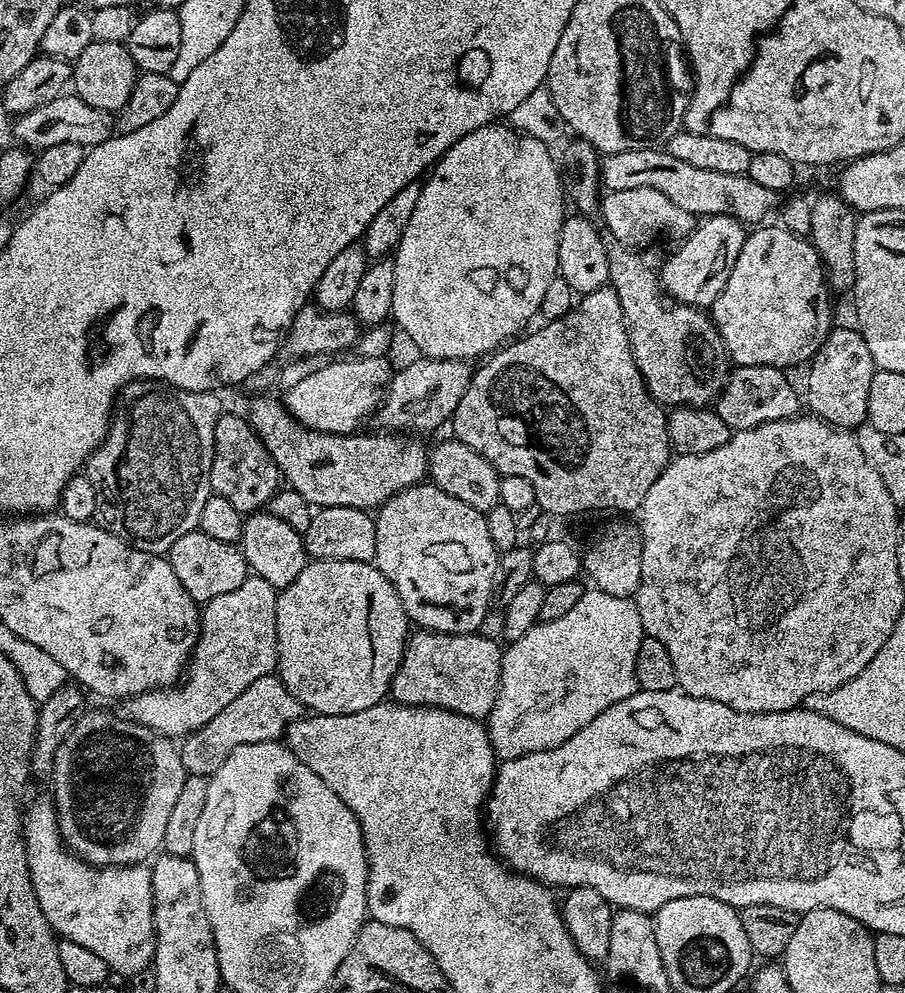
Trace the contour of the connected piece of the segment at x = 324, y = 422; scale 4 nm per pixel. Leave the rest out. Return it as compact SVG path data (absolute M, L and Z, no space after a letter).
M354 356L354 359L352 360L344 360L348 358L342 358L339 360L342 360L340 362L334 362L335 360L329 361L328 363L325 363L323 367L320 369L312 372L310 376L307 376L307 378L301 380L298 385L289 388L285 391L284 396L284 405L288 409L288 412L291 413L293 417L301 425L303 425L306 428L311 429L312 431L315 432L324 432L324 433L342 433L344 435L349 435L350 433L353 433L354 431L357 431L359 428L360 423L363 422L364 418L368 417L371 413L372 415L377 411L377 408L379 407L381 401L383 400L384 397L384 391L385 389L388 388L389 382L392 380L394 371L392 370L389 362L386 360L385 356L380 356L380 357L366 357L366 356Z

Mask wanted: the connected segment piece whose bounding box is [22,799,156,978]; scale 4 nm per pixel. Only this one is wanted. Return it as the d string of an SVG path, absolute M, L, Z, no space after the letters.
M51 799L36 800L27 808L22 812L26 858L46 922L60 940L78 942L78 946L98 954L115 975L138 977L156 955L151 867L144 862L118 868L86 864L64 845Z

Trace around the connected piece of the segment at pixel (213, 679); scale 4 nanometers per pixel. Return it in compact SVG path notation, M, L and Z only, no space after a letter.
M250 574L238 590L207 600L200 614L200 636L182 682L131 697L127 701L128 719L136 720L159 736L183 738L206 726L214 714L226 710L226 706L230 706L246 686L258 682L258 678L273 675L277 671L278 658L277 595L278 590L270 586L266 578Z

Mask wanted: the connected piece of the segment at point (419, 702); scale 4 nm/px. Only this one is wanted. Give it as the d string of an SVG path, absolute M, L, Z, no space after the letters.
M416 630L409 635L408 643L404 646L404 657L392 679L390 696L398 704L445 708L451 712L462 714L466 718L484 722L494 710L494 702L498 698L500 689L501 674L502 648L497 641L482 638L471 632L446 634L445 632Z

